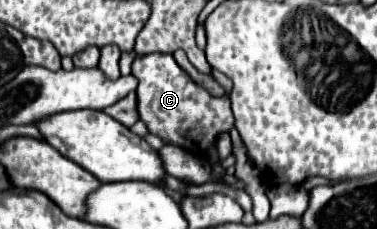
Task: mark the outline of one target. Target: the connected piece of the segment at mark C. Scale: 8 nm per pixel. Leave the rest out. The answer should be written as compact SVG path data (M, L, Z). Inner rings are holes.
M150 53L136 55L132 63L132 75L138 79L138 113L148 125L150 133L156 133L166 143L184 147L196 155L204 155L206 149L218 139L222 131L230 131L234 119L230 101L226 97L212 97L206 89L198 87L174 61L172 55Z

